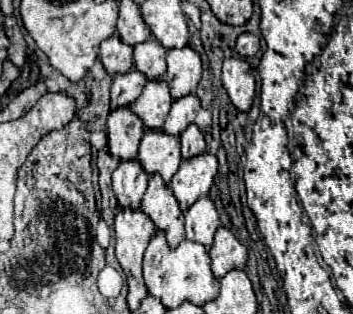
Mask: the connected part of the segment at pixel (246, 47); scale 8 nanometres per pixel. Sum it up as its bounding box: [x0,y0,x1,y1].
[236,32,260,58]

